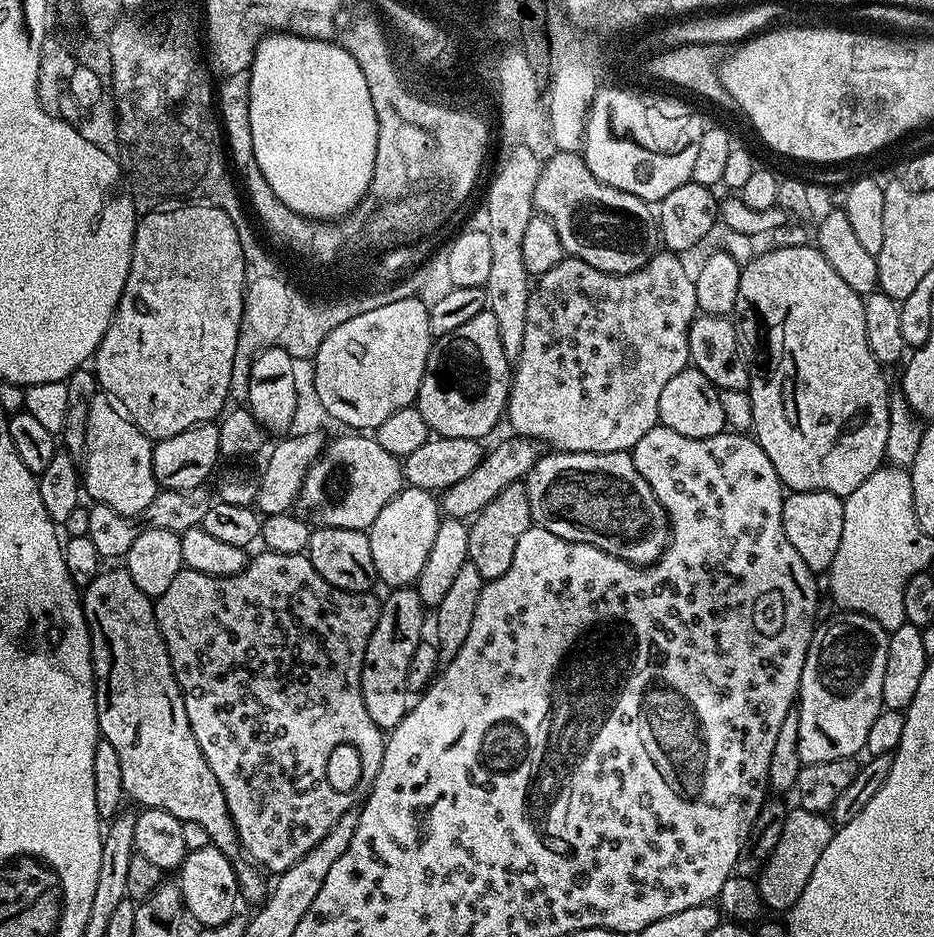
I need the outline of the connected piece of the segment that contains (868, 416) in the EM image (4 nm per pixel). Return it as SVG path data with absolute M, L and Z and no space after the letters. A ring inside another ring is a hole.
M803 244L753 256L740 269L739 299L748 303L765 324L764 368L751 369L747 390L754 406L754 439L766 450L766 458L774 462L785 489L848 496L885 463L886 434L890 430L890 391L884 381L885 369L866 346L864 297L842 282L819 248Z

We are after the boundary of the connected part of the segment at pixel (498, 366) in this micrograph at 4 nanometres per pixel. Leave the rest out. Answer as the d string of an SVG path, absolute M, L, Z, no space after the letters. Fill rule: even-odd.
M487 310L479 312L470 318L470 322L462 322L462 326L450 330L450 334L435 337L414 407L420 411L422 418L426 418L429 433L483 441L484 435L494 431L496 423L505 415L513 371L513 365L506 358L506 350L502 350L502 334L498 334L498 321L494 314Z

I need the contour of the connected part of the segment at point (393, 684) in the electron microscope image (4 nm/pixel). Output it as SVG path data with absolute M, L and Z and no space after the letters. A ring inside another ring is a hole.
M415 587L393 588L387 594L389 596L385 595L380 605L374 634L370 634L370 642L366 646L360 681L362 702L366 702L370 718L374 718L380 728L391 730L406 718L414 703L413 693L406 686L406 674L410 670L410 658L414 658L414 650L418 650L422 639L420 631L424 628L426 609Z

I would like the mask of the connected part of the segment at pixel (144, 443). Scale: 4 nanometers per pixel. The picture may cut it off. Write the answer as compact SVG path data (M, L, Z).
M97 394L86 414L86 462L82 469L82 488L89 501L110 506L118 514L139 517L154 502L158 485L152 465L153 441L142 434L134 421L107 394Z

